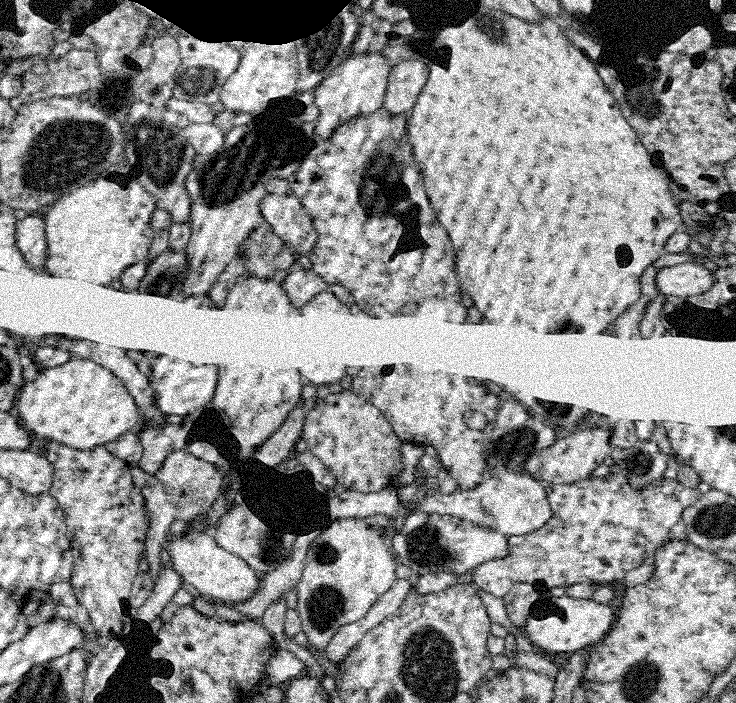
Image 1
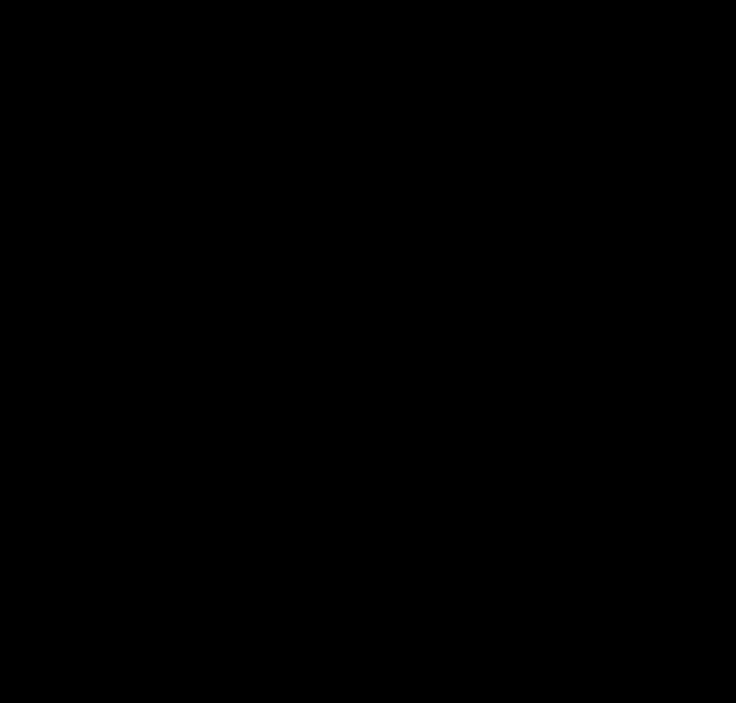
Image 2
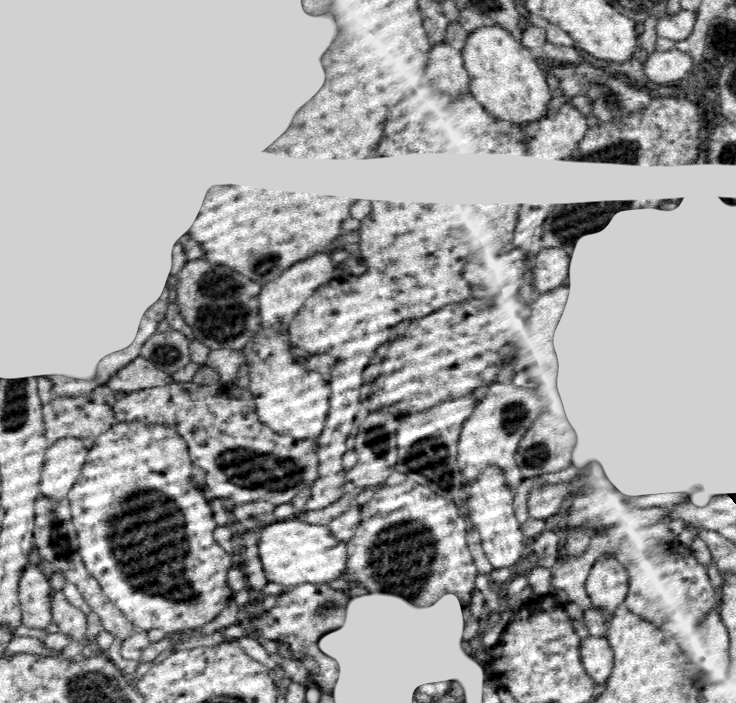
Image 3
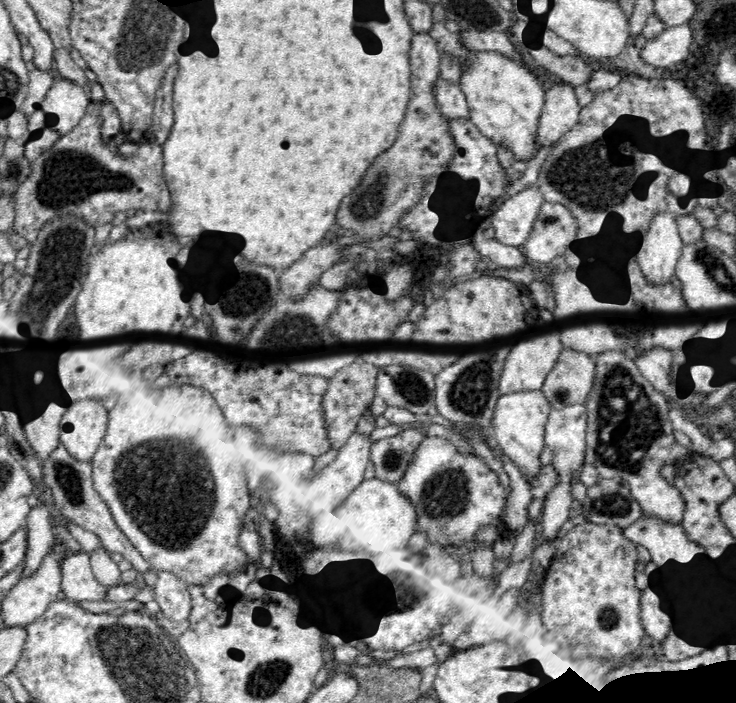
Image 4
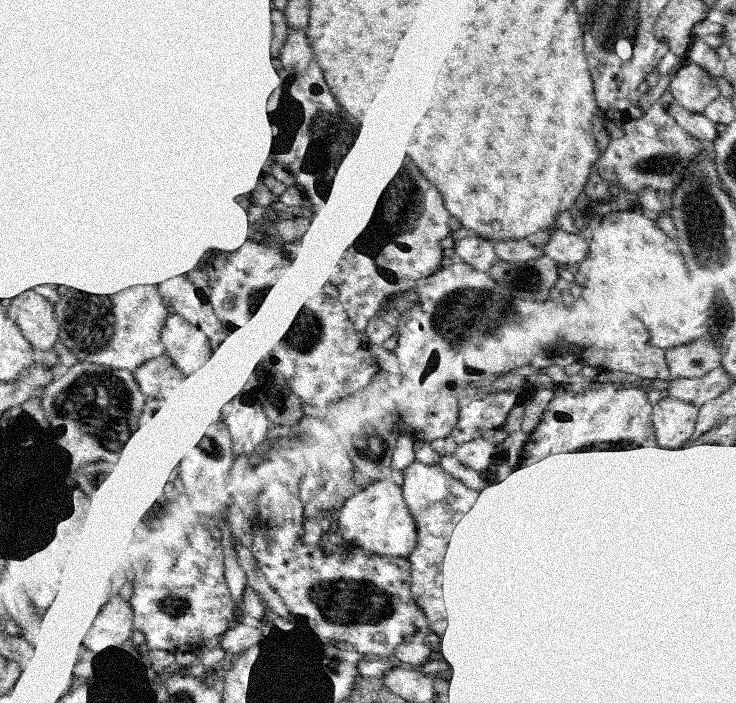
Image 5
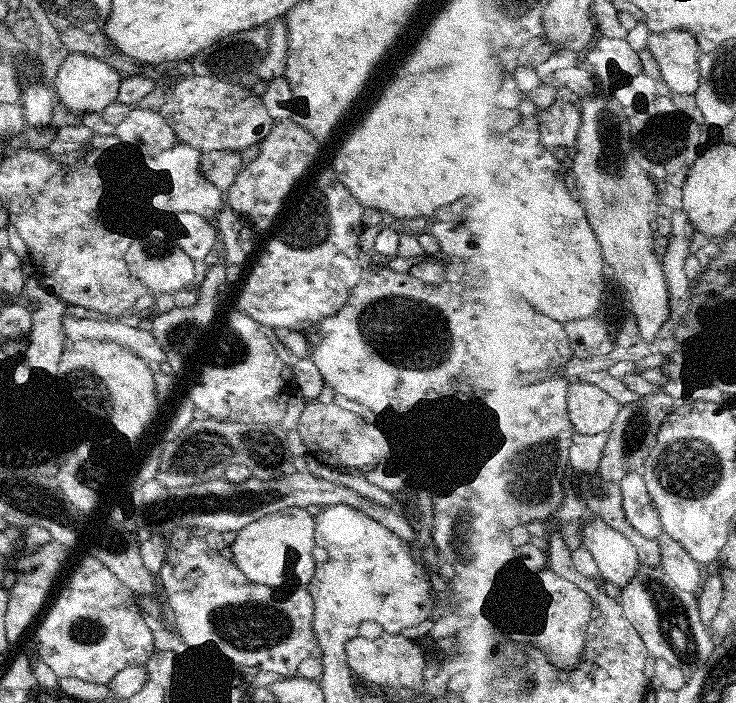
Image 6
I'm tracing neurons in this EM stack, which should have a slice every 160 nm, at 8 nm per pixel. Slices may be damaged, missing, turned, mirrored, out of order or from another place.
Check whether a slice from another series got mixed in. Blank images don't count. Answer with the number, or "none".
none

